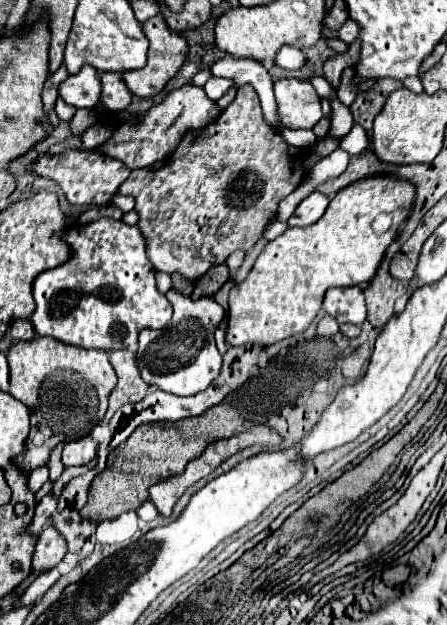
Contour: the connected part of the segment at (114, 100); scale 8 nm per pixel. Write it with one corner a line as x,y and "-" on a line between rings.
105,72
101,74
101,84
103,84
103,92
101,92
101,104
109,110
109,112
121,112
129,106
131,102
131,92
125,86
125,80
121,74
113,74
113,72

